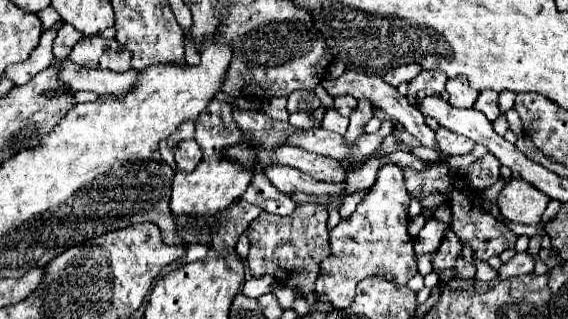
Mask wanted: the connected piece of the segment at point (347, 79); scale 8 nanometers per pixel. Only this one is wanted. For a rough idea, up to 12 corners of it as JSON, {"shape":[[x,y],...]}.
{"shape":[[344,71],[320,83],[330,97],[376,101],[424,147],[434,131],[382,77]]}

